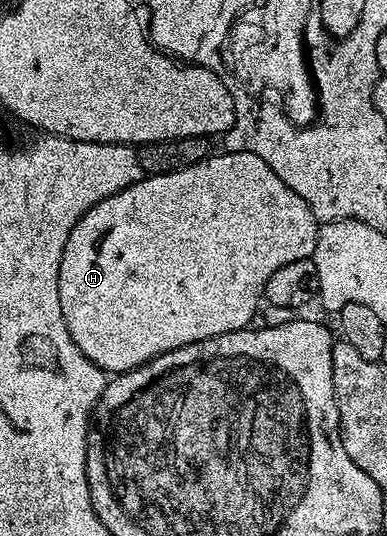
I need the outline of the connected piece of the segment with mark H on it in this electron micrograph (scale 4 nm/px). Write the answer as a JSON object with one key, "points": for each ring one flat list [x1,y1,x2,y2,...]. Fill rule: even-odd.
{"points":[[226,151,221,154,222,155,211,153,204,161,200,161,196,165,188,165,188,169,180,169,176,173,146,175,140,181,128,185,128,189,120,189,120,193,112,193,112,197,104,197,104,201,92,205,92,209,88,209,88,213,84,213,84,217,80,217,76,221,72,233,68,233,68,245,64,245,64,257,60,257,60,281,58,282,60,313,64,313,64,325,68,325,68,333,72,337,74,344,80,349,80,353,84,357,88,357,88,361,92,361,96,364,101,371,107,373,131,371,137,367,142,367,148,360,154,359,157,355,175,351,184,345,203,343,206,339,211,339,217,335,249,328,251,324,253,324,250,322,253,321,254,314,258,311,258,302,260,304,263,302,266,286,268,285,268,277,272,277,272,273,276,273,276,269,284,269,284,265,292,265,292,261,309,259,313,256,314,250,316,249,316,237,318,236,320,224,312,213,312,209,308,209,308,201,304,201,304,197,300,197,300,193,292,193,292,189,288,189,288,185,284,185,284,181,280,181,280,177,276,177,276,173,272,173,272,169,268,169,268,165,264,165,264,161,260,161,260,157,256,157,256,153,252,153,251,151]]}

